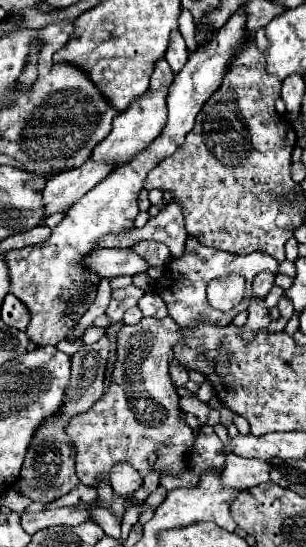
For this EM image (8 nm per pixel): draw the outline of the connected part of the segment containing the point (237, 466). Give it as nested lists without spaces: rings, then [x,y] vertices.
[[[227,454],[227,464],[221,474],[223,486],[245,490],[249,486],[253,488],[267,480],[269,480],[269,462],[241,458],[237,454]]]

